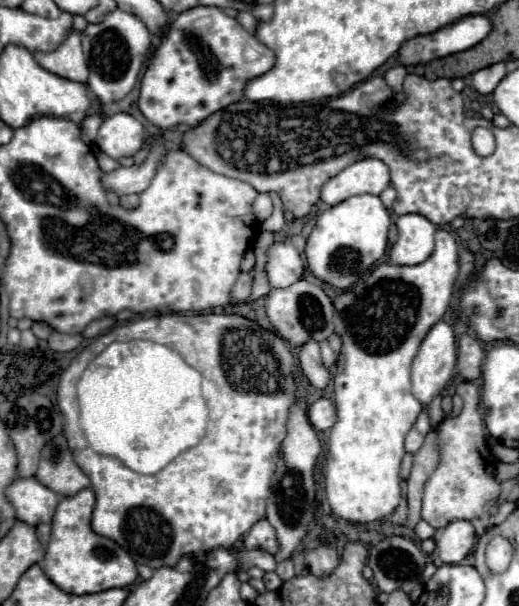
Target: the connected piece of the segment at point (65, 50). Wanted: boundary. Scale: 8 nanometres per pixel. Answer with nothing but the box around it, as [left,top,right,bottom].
[34,29,88,83]

